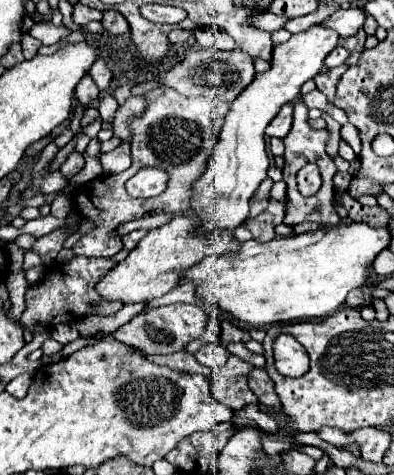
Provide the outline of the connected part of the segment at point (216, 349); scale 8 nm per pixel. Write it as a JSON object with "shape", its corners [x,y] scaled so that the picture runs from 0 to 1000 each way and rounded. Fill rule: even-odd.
{"shape":[[[551,716],[551,720],[536,720],[536,724],[515,724],[510,733],[505,733],[505,741],[495,745],[495,754],[510,762],[510,766],[520,766],[520,771],[530,771],[530,775],[556,775],[556,771],[566,771],[571,762],[576,762],[576,737],[566,733],[566,724]]]}

